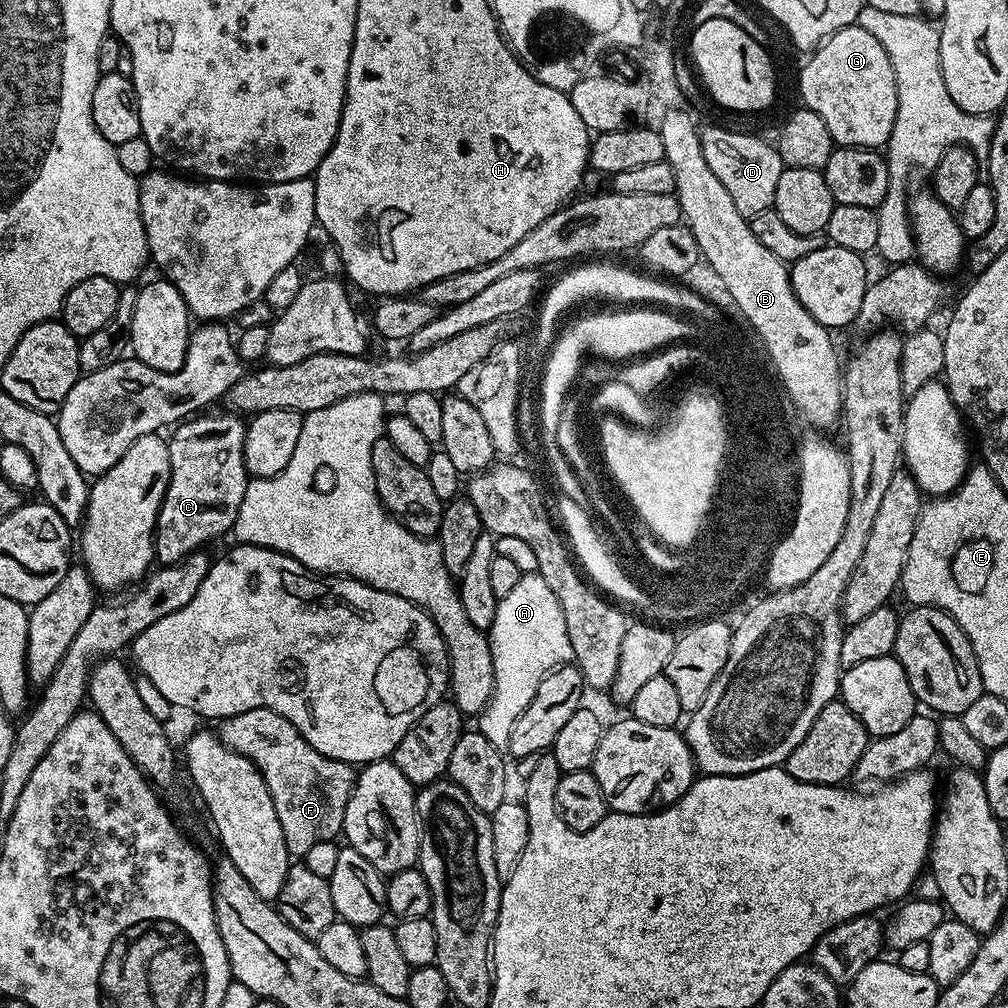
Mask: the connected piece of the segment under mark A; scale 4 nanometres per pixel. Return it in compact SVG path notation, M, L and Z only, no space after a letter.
M521 575L518 586L498 601L496 618L490 629L490 643L496 681L488 705L478 714L478 731L490 746L504 750L510 742L514 722L522 718L522 710L526 710L536 697L542 678L573 659L564 611L543 576Z

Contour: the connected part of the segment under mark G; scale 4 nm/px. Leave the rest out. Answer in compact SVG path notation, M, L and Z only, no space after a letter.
M854 23L828 37L805 60L808 61L800 72L801 101L803 107L826 122L833 145L883 149L894 130L898 94L894 66L890 66L882 42L870 30L862 30Z

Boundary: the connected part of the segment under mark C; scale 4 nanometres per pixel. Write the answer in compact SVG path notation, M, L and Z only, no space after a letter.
M208 410L203 414L193 415L191 418L175 425L171 429L170 435L167 437L168 449L170 450L170 482L168 489L164 495L164 501L160 507L160 513L156 519L156 555L155 559L161 565L179 564L180 561L185 560L192 552L201 551L205 546L211 542L215 536L220 536L224 531L231 529L236 522L236 515L238 514L238 506L242 506L242 494L246 494L246 486L249 482L248 467L244 465L244 433L246 431L246 424L237 413L231 410L223 410L224 412L212 412L216 410Z

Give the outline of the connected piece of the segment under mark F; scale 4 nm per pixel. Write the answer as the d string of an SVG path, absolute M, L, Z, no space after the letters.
M272 708L226 716L219 721L218 735L225 746L250 758L262 774L293 857L302 858L310 846L341 835L346 802L356 784L357 769L353 765L318 754L290 721Z

